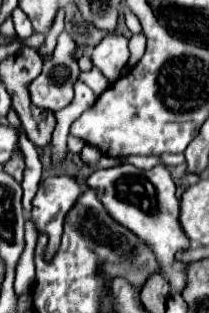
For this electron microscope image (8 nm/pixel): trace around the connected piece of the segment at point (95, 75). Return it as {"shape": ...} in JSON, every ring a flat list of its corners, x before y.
{"shape":[[92,67,90,71,80,73,80,81,84,81,96,95,100,95,108,87,108,79,102,75,102,71,98,67]]}

